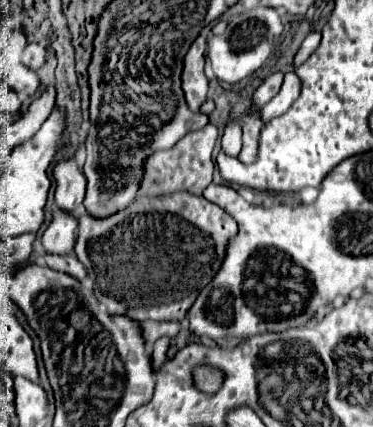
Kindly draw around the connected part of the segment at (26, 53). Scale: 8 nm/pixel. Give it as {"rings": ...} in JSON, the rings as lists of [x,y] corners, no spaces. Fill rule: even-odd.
{"rings":[[[29,43],[25,49],[23,49],[23,55],[21,55],[21,63],[27,65],[29,69],[37,71],[43,63],[45,63],[45,47],[39,45],[39,43]]]}

